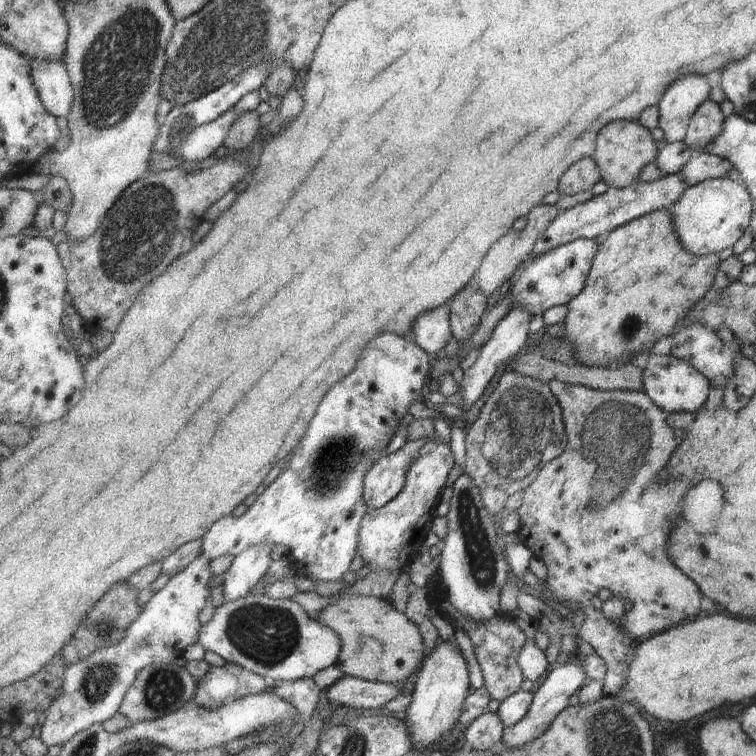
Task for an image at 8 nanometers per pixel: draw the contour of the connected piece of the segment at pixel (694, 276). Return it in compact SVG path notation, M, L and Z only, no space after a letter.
M655 210L635 218L614 232L599 246L587 285L579 297L569 302L565 323L566 340L573 346L573 364L619 368L625 363L640 363L654 342L670 336L687 312L712 286L720 263L718 254L693 256L679 244L667 210Z

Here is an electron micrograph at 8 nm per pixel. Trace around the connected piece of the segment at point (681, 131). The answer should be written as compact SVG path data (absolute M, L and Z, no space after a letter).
M701 75L683 76L671 84L656 104L658 127L663 132L661 145L681 142L695 109L709 99L710 86Z

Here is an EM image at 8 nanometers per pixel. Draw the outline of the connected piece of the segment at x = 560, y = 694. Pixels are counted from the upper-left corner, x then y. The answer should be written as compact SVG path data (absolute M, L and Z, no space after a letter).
M578 657L571 658L568 662L559 667L555 667L544 680L544 683L536 690L534 701L532 702L529 712L524 716L521 722L515 726L505 727L502 744L507 748L516 749L532 743L537 740L550 726L563 710L571 704L571 696L580 690L588 681L584 664Z

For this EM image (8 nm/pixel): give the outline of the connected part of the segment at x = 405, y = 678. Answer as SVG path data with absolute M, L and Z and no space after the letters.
M341 596L325 607L319 620L343 640L338 668L352 677L394 685L411 684L429 657L422 631L387 600L376 597Z

